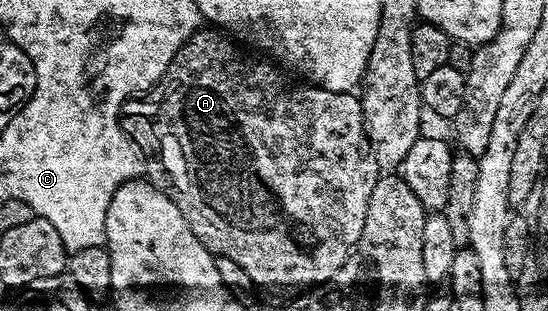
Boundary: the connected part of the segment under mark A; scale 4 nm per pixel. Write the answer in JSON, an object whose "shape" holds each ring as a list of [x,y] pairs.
{"shape":[[[207,30],[195,32],[180,47],[178,54],[174,54],[166,74],[157,84],[152,85],[139,98],[125,100],[123,111],[127,115],[122,120],[124,131],[144,153],[151,172],[153,168],[152,176],[150,172],[151,183],[157,188],[163,188],[165,194],[178,206],[178,210],[182,210],[182,218],[186,218],[198,242],[202,242],[202,246],[206,246],[213,256],[230,258],[238,262],[238,266],[242,266],[242,270],[250,274],[250,278],[260,290],[300,287],[303,289],[305,286],[325,284],[346,262],[358,238],[362,238],[362,226],[366,226],[366,210],[370,206],[370,194],[374,194],[374,186],[382,175],[380,164],[372,151],[368,129],[365,127],[361,97],[352,92],[335,92],[317,88],[311,82],[301,82],[267,59],[255,60],[254,57],[247,56],[243,52],[245,49],[233,43],[227,35],[216,30],[208,31],[212,32]]]}

